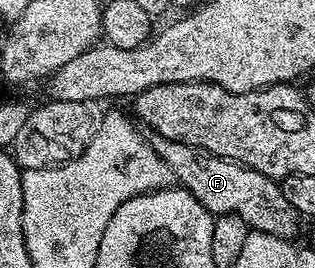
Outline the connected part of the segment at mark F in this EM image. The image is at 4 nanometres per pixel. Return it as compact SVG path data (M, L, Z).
M151 133L148 141L160 160L168 164L173 181L181 189L192 192L192 196L196 196L196 200L200 200L200 204L204 204L211 214L235 214L246 222L251 231L259 230L283 240L295 237L293 234L298 230L299 212L288 204L288 200L284 200L282 187L275 179L241 166L230 158L216 156L202 146L180 144L156 133Z

